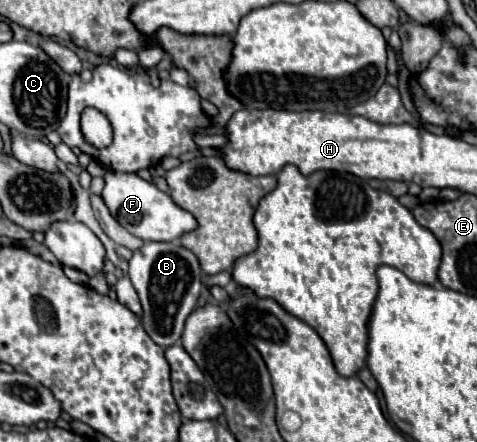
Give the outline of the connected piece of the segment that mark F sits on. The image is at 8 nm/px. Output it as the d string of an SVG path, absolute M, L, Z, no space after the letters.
M110 172L104 174L104 190L102 200L108 206L110 214L134 236L142 240L156 240L156 242L168 242L178 240L184 232L190 232L196 228L196 220L190 212L178 208L174 200L158 190L152 182L146 182L138 178L136 174L122 174L122 172Z

